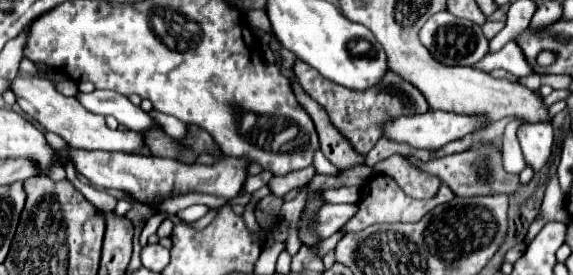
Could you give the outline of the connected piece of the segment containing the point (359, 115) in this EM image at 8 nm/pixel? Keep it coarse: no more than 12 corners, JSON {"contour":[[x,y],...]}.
{"contour":[[304,61],[296,75],[358,153],[380,123],[426,113],[422,93],[388,71],[368,91],[348,91]]}

